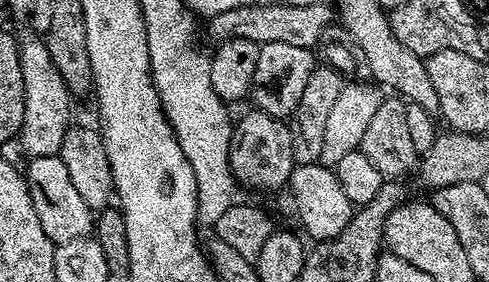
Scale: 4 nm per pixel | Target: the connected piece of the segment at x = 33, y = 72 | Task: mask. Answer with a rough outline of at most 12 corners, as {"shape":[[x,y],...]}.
{"shape":[[21,38],[21,150],[52,158],[68,132],[69,89],[44,41]]}

